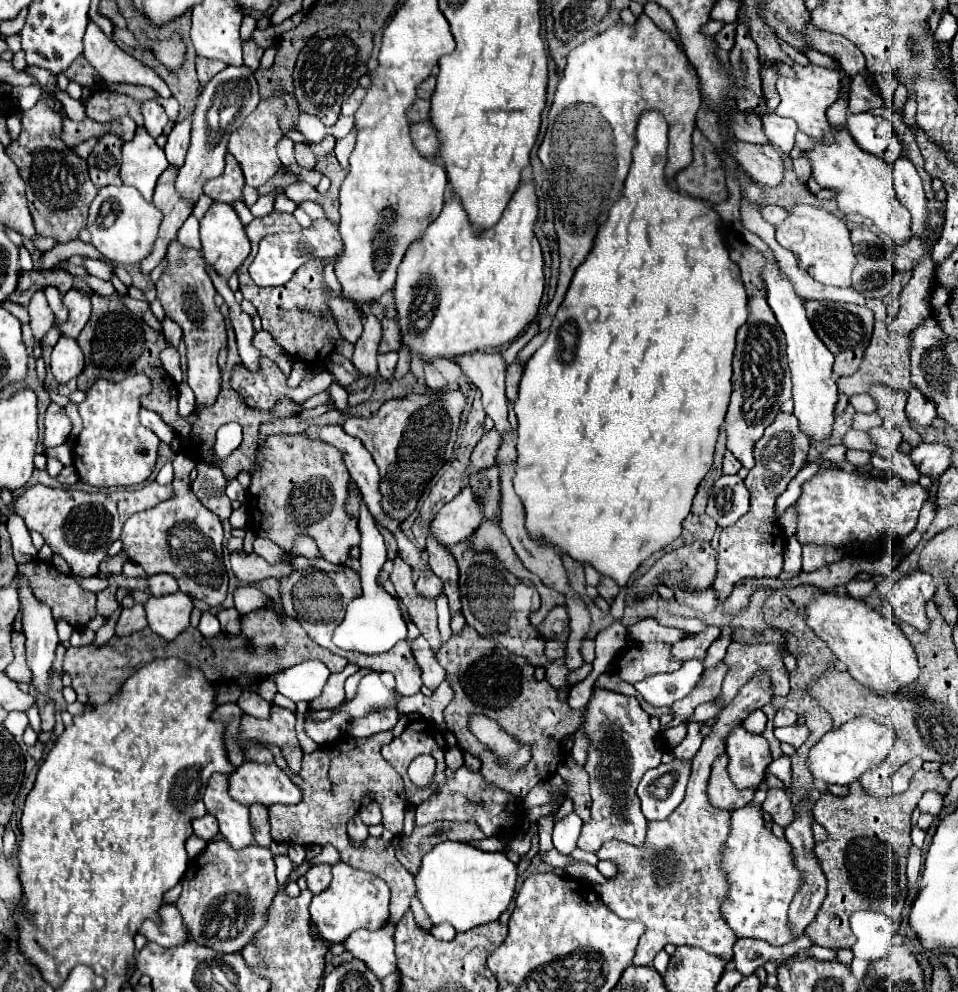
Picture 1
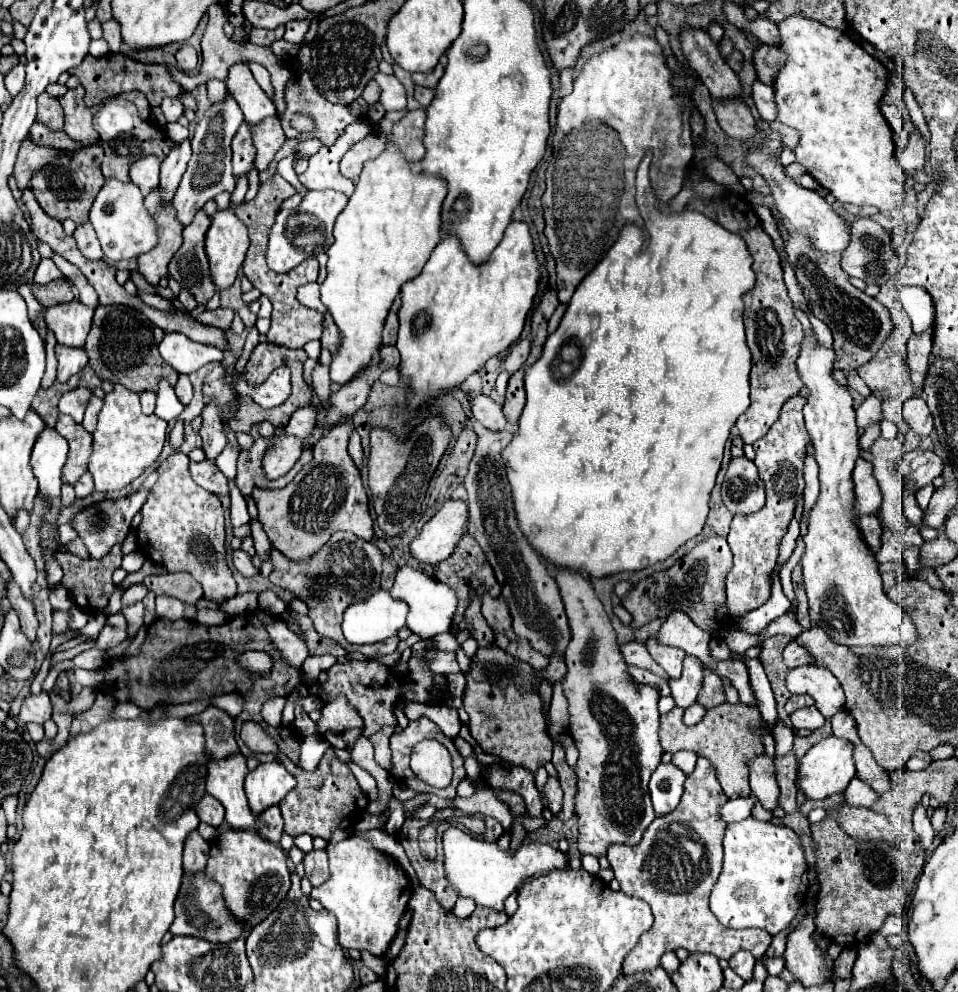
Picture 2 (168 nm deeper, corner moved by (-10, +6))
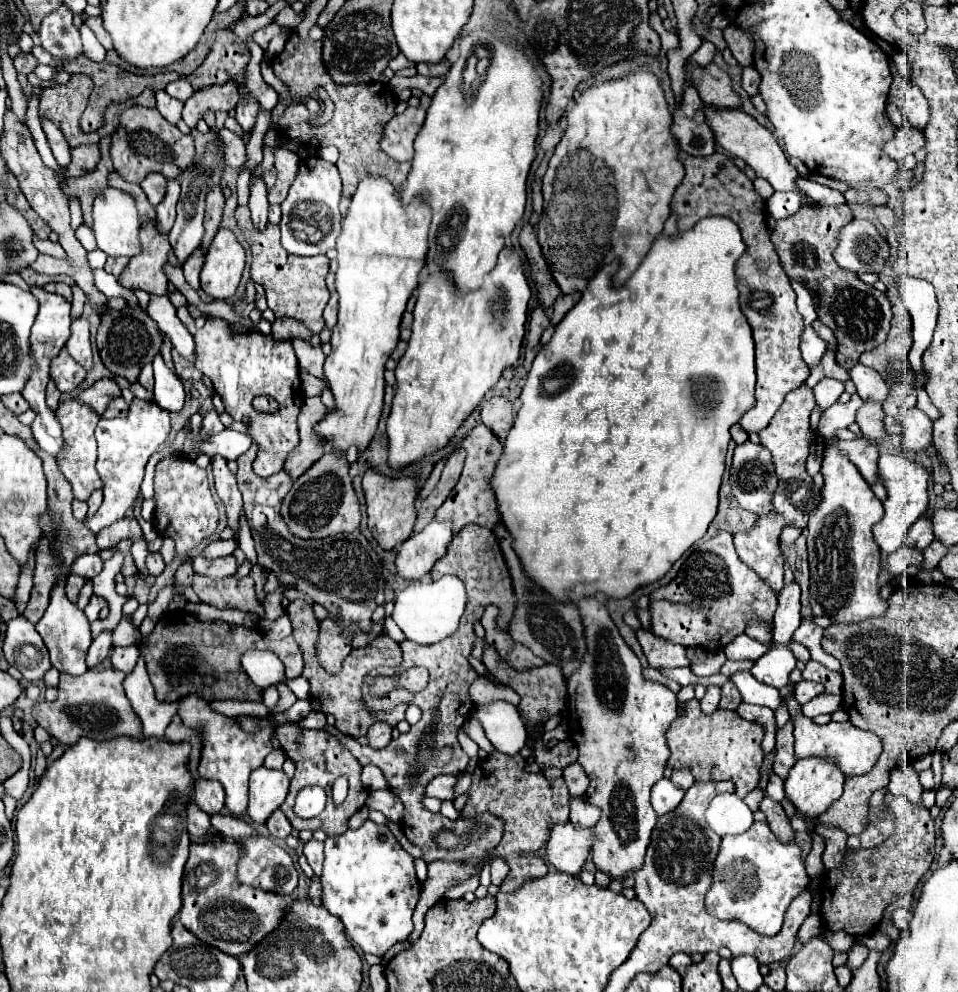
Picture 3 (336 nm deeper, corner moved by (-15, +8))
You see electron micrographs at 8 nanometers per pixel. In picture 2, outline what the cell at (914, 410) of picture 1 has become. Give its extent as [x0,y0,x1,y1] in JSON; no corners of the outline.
[902,398,934,436]

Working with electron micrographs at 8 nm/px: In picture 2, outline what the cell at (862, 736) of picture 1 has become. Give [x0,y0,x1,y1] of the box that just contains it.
[796,736,856,800]

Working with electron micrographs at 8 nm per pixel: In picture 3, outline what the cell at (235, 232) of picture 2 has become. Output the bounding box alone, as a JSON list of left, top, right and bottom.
[201,226,245,300]

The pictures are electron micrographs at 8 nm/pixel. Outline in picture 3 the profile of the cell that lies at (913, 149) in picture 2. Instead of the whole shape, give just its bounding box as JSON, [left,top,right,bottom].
[903,84,929,130]

